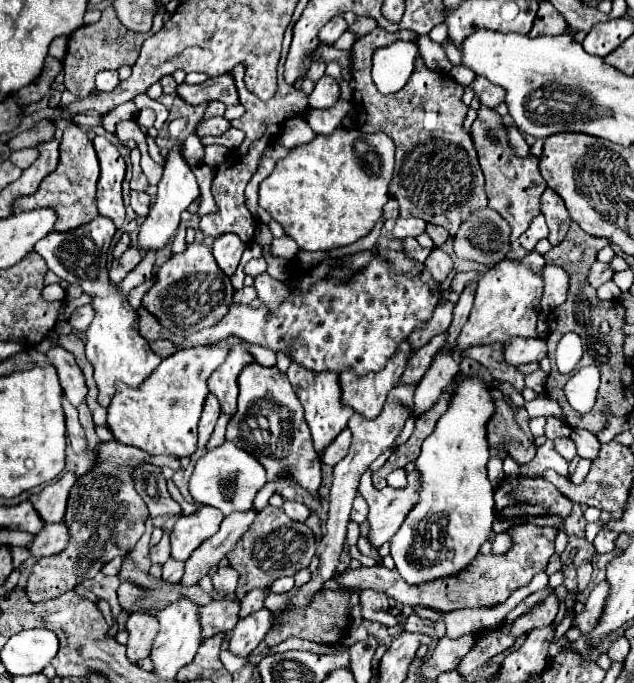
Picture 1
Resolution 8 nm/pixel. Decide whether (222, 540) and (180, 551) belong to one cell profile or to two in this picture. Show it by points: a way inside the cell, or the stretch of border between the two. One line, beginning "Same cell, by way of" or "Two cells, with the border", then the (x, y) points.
Two cells, with the border (185, 561), (188, 560), (196, 548), (200, 547), (204, 540), (211, 538), (218, 532), (220, 524), (225, 517)

